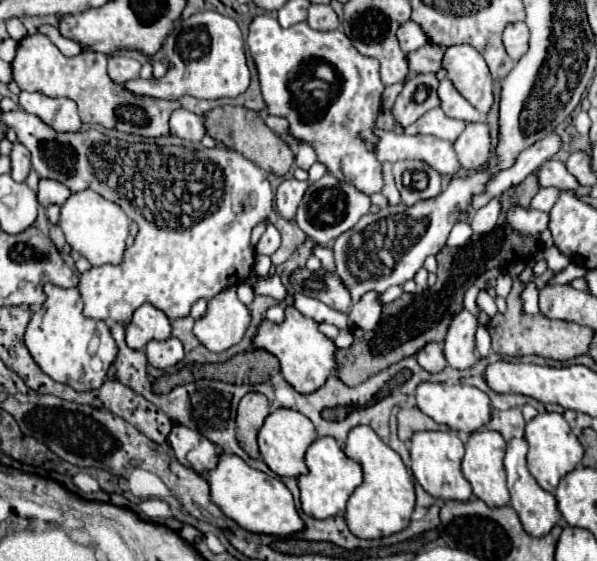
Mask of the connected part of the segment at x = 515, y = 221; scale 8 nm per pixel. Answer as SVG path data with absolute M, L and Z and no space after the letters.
M511 205L507 209L505 221L515 233L521 233L521 235L529 237L529 235L539 235L547 229L549 213L543 213L543 211L531 209L531 207L527 209L523 205Z

